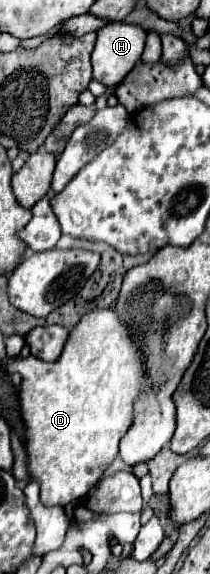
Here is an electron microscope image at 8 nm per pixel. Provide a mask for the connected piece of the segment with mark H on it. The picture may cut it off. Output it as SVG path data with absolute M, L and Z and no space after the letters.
M110 22L98 32L98 40L92 52L94 80L116 86L142 58L146 32L132 24Z

